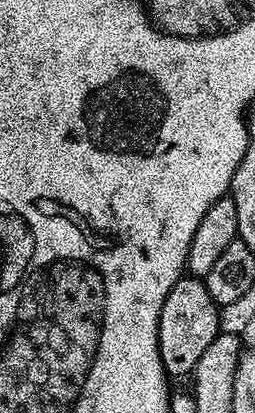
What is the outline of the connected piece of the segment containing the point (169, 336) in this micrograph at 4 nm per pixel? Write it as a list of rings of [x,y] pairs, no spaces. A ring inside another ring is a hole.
[[[181,277],[174,289],[166,293],[166,301],[162,305],[158,321],[158,345],[165,375],[188,377],[195,372],[198,360],[202,358],[202,353],[206,353],[210,341],[221,334],[220,310],[214,297],[210,297],[210,289],[206,289],[203,278],[200,277]]]

